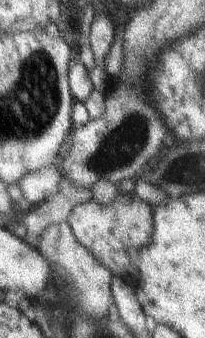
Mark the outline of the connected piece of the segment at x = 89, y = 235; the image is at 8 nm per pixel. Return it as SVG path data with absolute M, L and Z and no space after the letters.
M119 192L117 197L106 206L102 206L94 199L76 205L72 209L72 212L70 212L67 223L76 240L82 246L85 246L92 253L92 256L97 258L98 262L101 262L102 266L105 266L114 277L120 277L126 280L134 289L138 288L139 280L136 277L137 266L133 258L129 255L129 251L139 251L152 242L153 208L151 205L135 197L130 198L129 194L123 195Z

